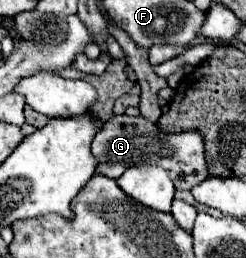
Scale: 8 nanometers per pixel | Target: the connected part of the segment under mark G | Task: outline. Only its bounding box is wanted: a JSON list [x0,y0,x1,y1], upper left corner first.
[92,115,208,191]

